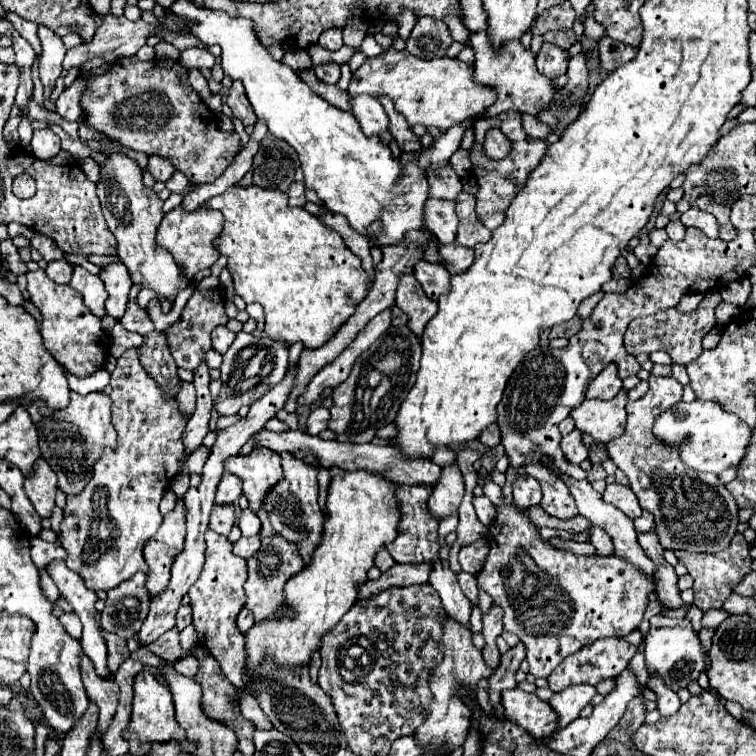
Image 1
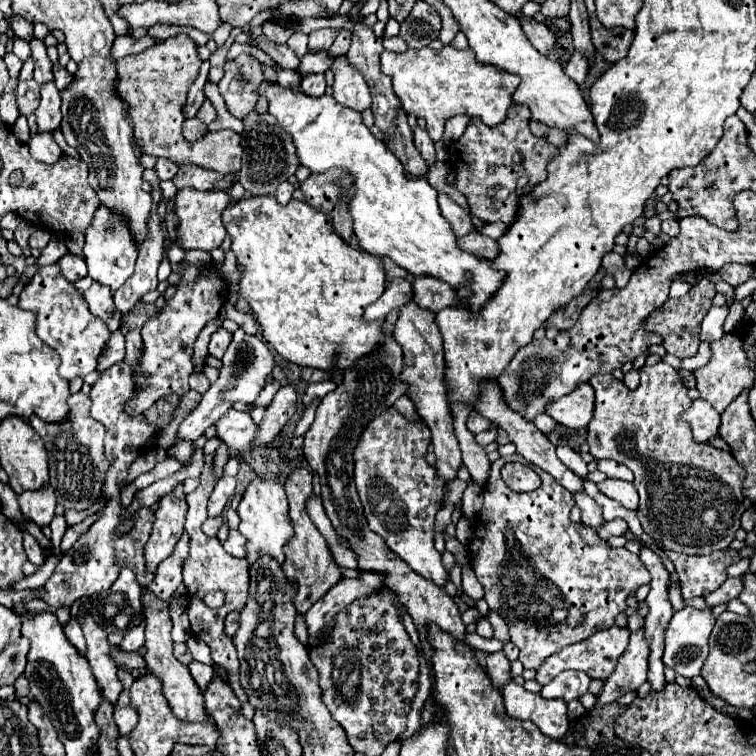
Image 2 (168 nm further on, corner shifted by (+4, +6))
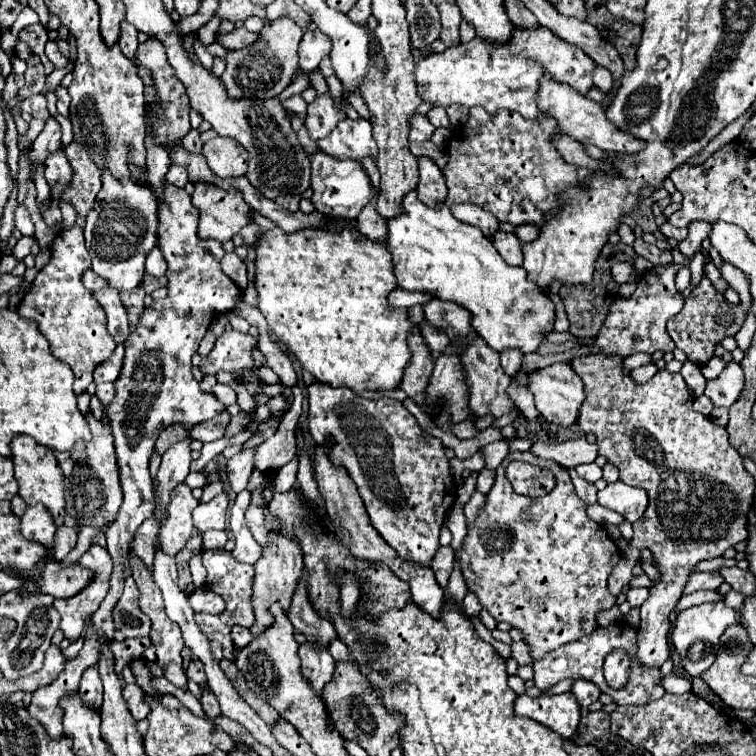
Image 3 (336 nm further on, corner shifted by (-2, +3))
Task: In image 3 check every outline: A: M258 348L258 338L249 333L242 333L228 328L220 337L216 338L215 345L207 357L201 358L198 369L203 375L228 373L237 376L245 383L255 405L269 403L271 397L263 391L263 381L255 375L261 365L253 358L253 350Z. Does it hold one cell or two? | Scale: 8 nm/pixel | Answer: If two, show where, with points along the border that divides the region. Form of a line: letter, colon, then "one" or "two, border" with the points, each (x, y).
A: one

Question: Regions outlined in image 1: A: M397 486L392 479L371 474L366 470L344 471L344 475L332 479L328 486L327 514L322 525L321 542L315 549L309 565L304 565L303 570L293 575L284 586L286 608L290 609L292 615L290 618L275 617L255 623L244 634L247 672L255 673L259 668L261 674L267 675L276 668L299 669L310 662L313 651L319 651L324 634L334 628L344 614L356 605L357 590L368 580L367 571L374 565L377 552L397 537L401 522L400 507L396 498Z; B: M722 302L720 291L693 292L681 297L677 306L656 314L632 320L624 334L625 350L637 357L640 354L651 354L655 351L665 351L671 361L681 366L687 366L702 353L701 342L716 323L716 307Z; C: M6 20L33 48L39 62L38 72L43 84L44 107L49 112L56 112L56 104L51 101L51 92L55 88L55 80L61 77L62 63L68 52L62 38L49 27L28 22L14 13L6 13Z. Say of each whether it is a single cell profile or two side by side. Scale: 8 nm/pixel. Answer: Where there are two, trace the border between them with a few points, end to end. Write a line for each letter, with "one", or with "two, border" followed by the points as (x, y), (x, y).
A: one
B: two, border (704, 294), (698, 304), (689, 311), (683, 312), (674, 307)
C: two, border (38, 25), (37, 37), (41, 45), (41, 55), (37, 59)

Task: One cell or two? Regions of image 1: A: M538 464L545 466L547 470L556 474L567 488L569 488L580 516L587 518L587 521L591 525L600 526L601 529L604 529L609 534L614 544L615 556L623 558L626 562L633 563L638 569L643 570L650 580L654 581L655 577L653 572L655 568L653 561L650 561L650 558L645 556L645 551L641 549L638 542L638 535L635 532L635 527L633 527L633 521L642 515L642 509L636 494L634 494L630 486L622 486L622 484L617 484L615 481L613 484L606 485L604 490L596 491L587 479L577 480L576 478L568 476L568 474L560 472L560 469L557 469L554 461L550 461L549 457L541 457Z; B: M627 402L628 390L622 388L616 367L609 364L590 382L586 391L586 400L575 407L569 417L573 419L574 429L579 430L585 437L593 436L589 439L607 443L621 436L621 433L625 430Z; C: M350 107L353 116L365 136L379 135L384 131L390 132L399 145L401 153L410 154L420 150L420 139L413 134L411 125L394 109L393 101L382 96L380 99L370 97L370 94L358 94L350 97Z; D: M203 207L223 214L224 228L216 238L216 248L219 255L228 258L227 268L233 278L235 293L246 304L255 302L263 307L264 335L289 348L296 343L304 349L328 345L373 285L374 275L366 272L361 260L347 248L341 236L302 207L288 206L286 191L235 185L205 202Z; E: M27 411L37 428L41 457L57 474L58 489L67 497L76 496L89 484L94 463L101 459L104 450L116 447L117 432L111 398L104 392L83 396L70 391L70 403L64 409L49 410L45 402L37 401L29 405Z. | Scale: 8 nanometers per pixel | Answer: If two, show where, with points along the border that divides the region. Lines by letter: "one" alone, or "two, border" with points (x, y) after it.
A: two, border (601, 491), (601, 497), (605, 501), (620, 509), (632, 521)
B: two, border (621, 386), (610, 399), (586, 399)
C: two, border (379, 99), (378, 101), (388, 118), (388, 130)
D: one
E: one

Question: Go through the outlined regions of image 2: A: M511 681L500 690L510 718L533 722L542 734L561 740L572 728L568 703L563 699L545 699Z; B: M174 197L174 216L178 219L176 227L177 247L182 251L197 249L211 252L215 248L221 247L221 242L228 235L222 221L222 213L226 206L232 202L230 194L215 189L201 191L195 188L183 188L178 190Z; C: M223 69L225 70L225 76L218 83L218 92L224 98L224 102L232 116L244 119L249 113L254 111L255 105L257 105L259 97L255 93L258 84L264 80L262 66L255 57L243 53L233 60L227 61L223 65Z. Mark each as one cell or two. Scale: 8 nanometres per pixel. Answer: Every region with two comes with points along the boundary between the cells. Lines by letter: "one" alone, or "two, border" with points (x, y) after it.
A: one
B: one
C: one

